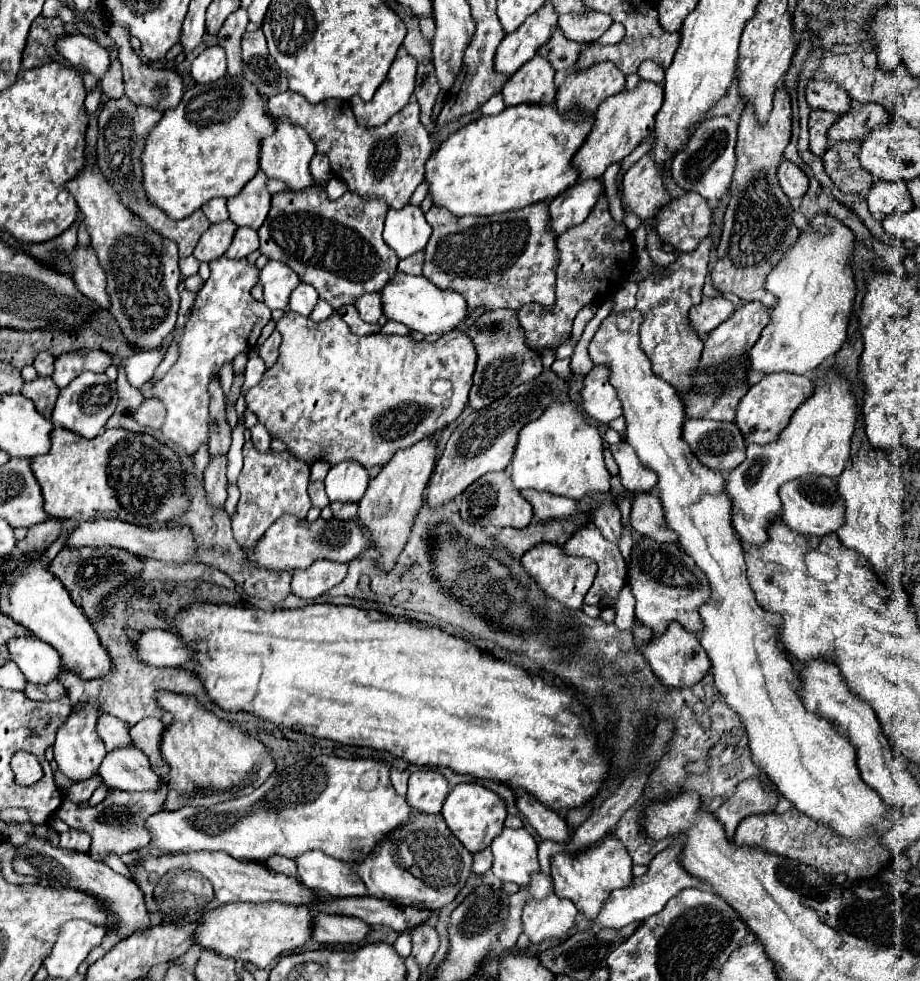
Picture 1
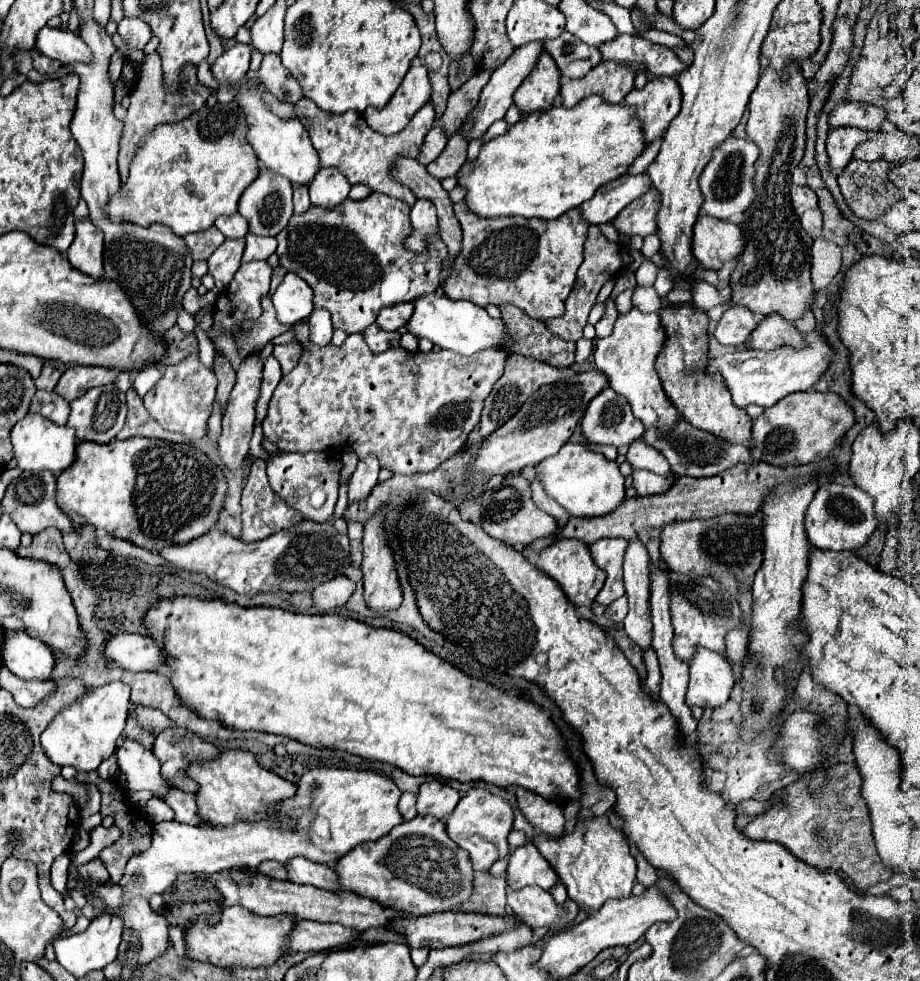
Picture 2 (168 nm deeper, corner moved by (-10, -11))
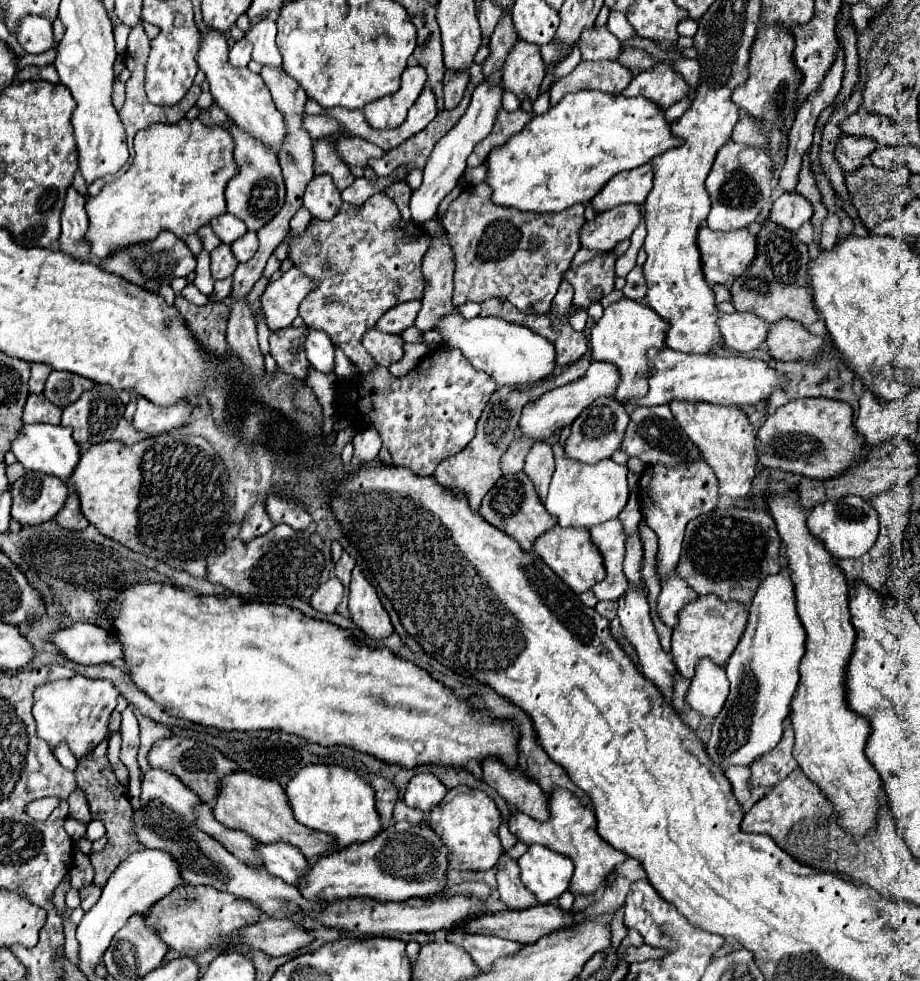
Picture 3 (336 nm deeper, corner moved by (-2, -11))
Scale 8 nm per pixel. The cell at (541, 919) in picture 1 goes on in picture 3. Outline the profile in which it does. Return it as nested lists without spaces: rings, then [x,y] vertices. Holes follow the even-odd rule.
[[[505,854],[497,862],[499,896],[509,910],[523,910],[523,908],[517,908],[517,906],[535,906],[537,900],[531,892],[527,892],[527,888],[523,888],[521,880],[519,880],[519,870],[513,862],[515,860],[507,858]]]

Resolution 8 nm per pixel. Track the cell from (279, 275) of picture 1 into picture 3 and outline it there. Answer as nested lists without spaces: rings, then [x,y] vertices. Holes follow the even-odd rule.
[[[295,266],[287,270],[277,282],[271,282],[263,292],[263,314],[269,330],[291,326],[299,314],[299,304],[311,290],[311,280]]]

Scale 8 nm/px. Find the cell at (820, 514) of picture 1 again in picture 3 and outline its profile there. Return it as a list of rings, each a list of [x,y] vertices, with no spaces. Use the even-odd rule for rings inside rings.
[[[843,496],[839,500],[825,500],[823,504],[815,504],[815,508],[807,516],[809,532],[825,544],[825,550],[835,558],[859,558],[873,544],[879,534],[879,518],[877,510],[859,496]]]

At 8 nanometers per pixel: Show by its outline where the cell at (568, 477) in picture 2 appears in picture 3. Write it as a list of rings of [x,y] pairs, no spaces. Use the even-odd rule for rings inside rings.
[[[559,442],[553,444],[555,452],[555,470],[549,484],[549,496],[545,500],[547,512],[557,518],[561,528],[579,526],[579,528],[593,528],[601,522],[617,518],[623,506],[627,504],[627,466],[613,462],[611,458],[599,460],[597,464],[585,464],[579,460],[567,458],[561,450]]]

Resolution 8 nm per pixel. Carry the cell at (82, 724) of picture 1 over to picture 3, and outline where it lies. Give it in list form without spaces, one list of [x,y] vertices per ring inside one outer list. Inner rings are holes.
[[[73,676],[69,680],[55,680],[49,684],[43,684],[35,690],[35,704],[33,704],[33,718],[37,722],[37,736],[49,744],[49,748],[57,748],[61,742],[69,746],[73,756],[77,760],[85,758],[97,744],[107,740],[109,732],[109,716],[117,706],[119,690],[111,684],[111,680],[91,680],[85,676]]]

